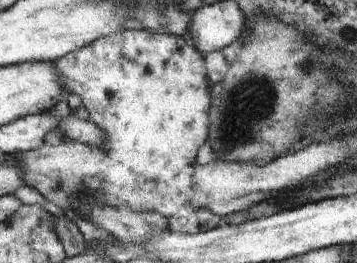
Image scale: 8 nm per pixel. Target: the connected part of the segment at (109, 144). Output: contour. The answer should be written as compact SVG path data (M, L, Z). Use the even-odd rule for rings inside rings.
M128 30L119 33L112 33L105 37L100 37L98 40L91 42L84 48L68 53L66 57L59 58L54 62L57 71L67 83L69 92L74 92L80 96L82 105L88 110L90 121L94 121L96 126L104 134L104 140L100 147L102 147L109 157L126 164L134 173L142 176L146 181L161 181L162 178L177 173L180 168L191 165L196 158L198 148L206 142L208 134L208 108L210 108L210 96L208 96L208 84L206 84L206 66L202 56L198 54L198 49L195 45L186 38L180 38L176 35L156 34L152 31L144 30Z

